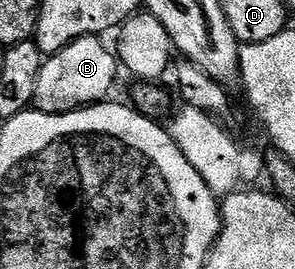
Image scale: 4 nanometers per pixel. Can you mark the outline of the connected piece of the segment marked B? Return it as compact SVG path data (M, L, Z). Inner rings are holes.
M81 37L58 53L51 53L43 60L40 79L36 79L36 95L33 108L40 113L71 113L73 109L84 109L87 105L96 105L107 100L110 88L114 85L114 76L120 73L120 65L115 54L101 45L98 37Z

